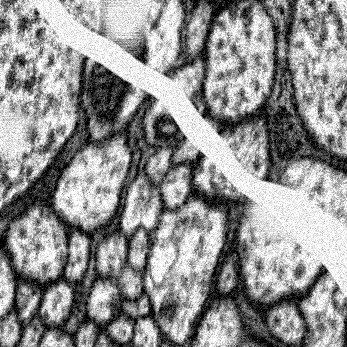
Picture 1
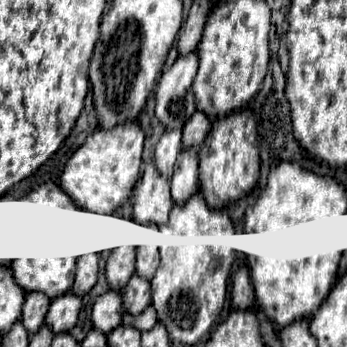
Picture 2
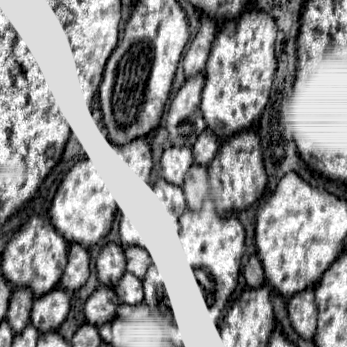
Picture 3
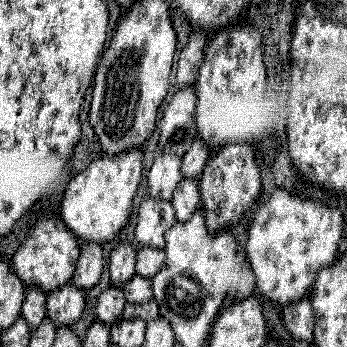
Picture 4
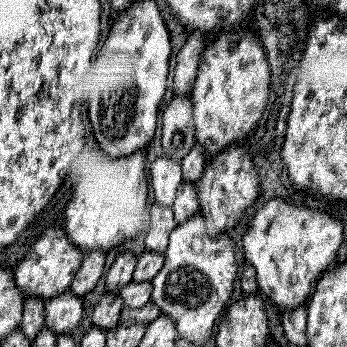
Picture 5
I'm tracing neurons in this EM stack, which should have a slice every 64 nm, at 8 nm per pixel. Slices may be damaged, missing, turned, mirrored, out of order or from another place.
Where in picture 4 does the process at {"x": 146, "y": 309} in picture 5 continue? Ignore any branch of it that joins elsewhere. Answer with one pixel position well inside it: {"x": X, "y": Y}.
{"x": 147, "y": 312}

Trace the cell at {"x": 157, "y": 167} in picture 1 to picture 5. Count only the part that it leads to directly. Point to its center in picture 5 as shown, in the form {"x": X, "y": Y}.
{"x": 166, "y": 175}

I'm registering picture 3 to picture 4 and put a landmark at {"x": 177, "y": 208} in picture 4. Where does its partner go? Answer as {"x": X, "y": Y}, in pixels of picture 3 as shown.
{"x": 189, "y": 201}

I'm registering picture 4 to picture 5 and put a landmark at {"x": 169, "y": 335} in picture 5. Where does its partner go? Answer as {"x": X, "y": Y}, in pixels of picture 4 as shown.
{"x": 170, "y": 341}

